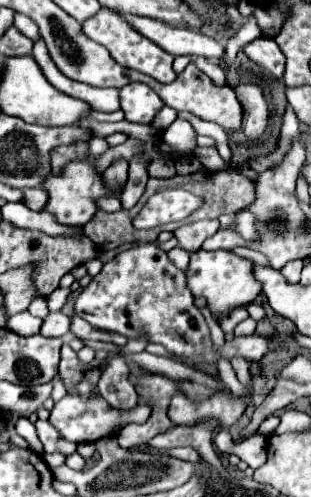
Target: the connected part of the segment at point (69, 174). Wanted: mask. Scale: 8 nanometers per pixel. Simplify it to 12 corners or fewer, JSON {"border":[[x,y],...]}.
{"border":[[68,163],[40,187],[58,223],[86,225],[110,195],[92,163]]}

